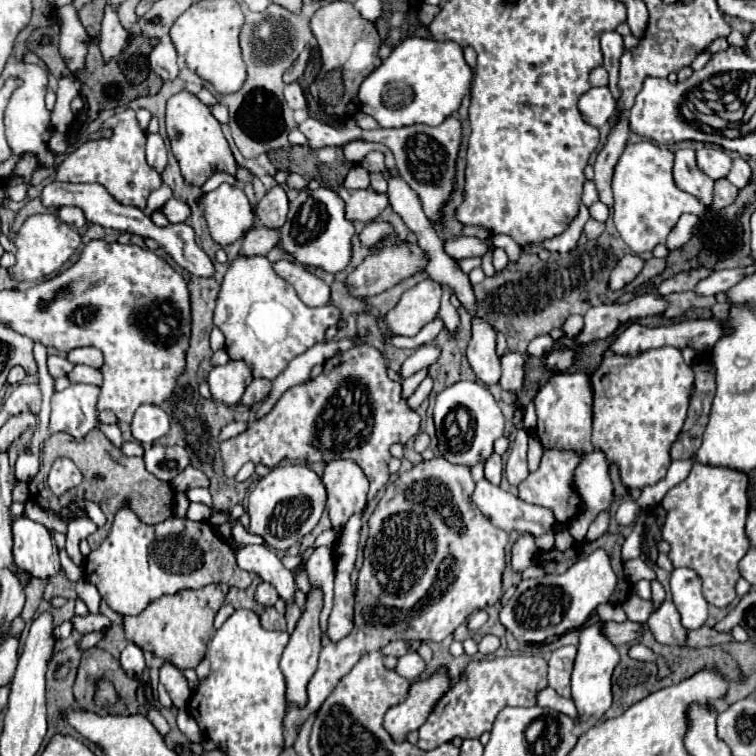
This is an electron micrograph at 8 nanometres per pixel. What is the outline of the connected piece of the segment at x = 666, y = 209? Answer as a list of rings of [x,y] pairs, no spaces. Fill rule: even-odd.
[[[652,141],[630,143],[618,165],[612,179],[614,191],[614,225],[620,237],[634,253],[652,251],[658,243],[666,243],[670,229],[676,225],[682,213],[702,215],[702,203],[676,187],[672,179],[672,153],[666,147],[660,147]]]

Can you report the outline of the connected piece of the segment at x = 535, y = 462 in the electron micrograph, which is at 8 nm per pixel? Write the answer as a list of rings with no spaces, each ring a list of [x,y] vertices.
[[[530,435],[530,441],[528,441],[528,467],[530,469],[538,469],[542,453],[544,453],[544,447],[540,439],[536,435]]]

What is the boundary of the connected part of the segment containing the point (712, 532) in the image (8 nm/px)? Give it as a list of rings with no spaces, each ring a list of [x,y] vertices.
[[[694,461],[686,481],[678,483],[664,495],[662,507],[666,509],[666,521],[662,527],[662,539],[672,545],[668,559],[674,567],[690,567],[702,577],[706,601],[716,607],[728,607],[736,597],[734,587],[740,579],[738,563],[750,547],[744,531],[748,479],[732,479],[732,471],[728,467],[704,469],[706,475],[712,475],[712,479],[702,479],[700,467],[706,465]]]

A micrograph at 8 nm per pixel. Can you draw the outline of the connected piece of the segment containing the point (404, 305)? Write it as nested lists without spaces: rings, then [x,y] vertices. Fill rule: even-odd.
[[[424,279],[412,289],[408,289],[398,305],[384,317],[390,331],[396,335],[414,337],[426,323],[430,323],[440,309],[442,287],[432,281]]]

